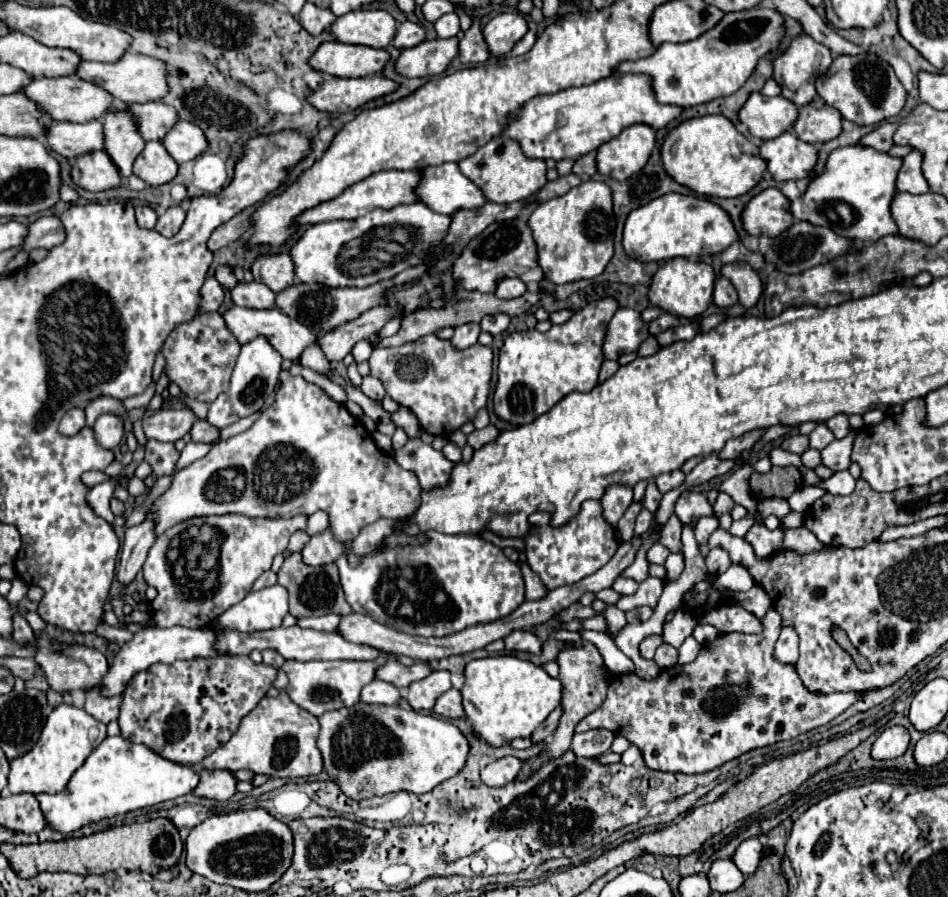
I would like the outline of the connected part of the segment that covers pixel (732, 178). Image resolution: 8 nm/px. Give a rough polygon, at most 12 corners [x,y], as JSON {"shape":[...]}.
{"shape":[[724,115],[692,117],[660,147],[676,183],[744,195],[766,171]]}

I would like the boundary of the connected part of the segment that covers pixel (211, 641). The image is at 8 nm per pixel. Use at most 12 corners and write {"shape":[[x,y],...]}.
{"shape":[[142,627],[124,643],[102,693],[120,695],[152,663],[218,657],[214,629]]}

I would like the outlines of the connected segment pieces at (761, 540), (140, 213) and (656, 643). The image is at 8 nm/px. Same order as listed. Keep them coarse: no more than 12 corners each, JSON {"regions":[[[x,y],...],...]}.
{"regions":[[[754,525],[746,537],[756,555],[768,557],[782,547],[782,527]],[[136,207],[138,227],[154,229],[158,215],[150,207]],[[650,635],[640,643],[640,655],[652,659],[664,641],[660,635]]]}

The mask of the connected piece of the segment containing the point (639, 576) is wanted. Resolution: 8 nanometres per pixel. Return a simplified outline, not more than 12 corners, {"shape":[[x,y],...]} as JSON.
{"shape":[[650,533],[638,549],[636,561],[622,573],[634,581],[648,577],[646,551],[650,549]]}

